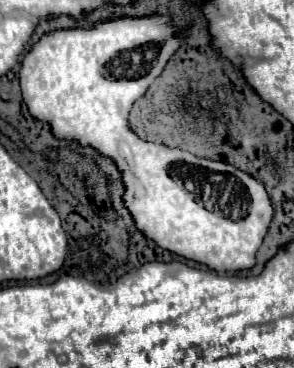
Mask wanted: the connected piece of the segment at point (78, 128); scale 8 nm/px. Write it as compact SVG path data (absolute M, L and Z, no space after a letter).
M161 16L119 18L99 22L91 30L55 30L43 36L23 58L19 72L23 100L35 120L51 126L55 138L77 140L81 146L91 146L117 166L125 188L121 198L131 212L137 230L151 238L159 248L205 264L217 272L247 270L255 266L255 254L273 218L273 206L263 184L223 160L199 158L179 148L141 140L129 128L131 106L147 92L179 46L181 40L175 38L175 28Z

